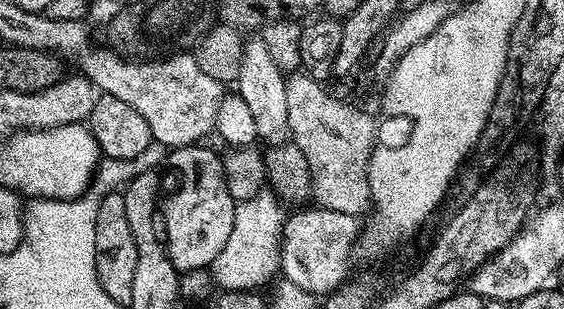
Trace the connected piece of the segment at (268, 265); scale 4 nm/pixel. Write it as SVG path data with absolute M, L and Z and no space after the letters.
M261 192L235 205L232 233L210 267L215 283L222 290L258 290L279 275L279 248L286 219L286 212L282 209L280 198L270 192Z

